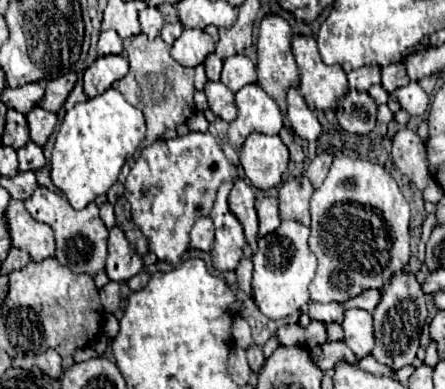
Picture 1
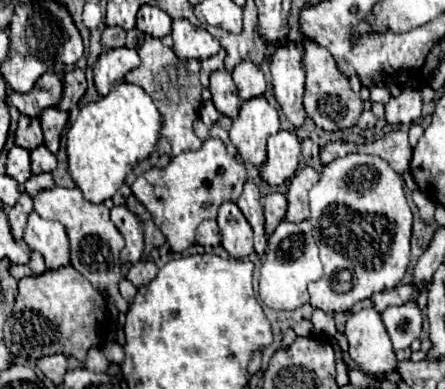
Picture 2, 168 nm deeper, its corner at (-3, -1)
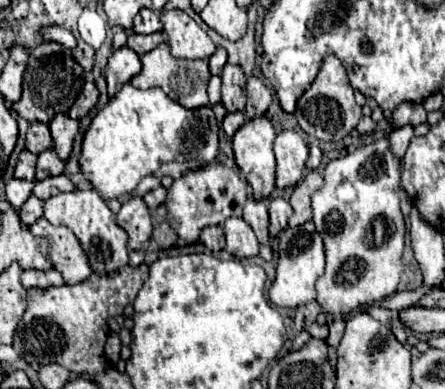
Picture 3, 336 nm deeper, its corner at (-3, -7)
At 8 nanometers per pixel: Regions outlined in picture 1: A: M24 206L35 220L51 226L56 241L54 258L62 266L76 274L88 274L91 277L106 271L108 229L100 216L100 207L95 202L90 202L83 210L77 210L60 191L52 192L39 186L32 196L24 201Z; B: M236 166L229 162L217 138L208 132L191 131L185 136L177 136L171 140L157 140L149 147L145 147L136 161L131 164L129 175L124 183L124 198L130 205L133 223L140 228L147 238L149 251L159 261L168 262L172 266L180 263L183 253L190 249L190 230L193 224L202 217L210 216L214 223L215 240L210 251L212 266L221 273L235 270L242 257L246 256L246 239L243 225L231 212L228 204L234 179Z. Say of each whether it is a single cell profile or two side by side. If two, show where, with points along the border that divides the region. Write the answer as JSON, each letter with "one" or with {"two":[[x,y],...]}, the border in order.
{"A":"one","B":{"two":[[233,181],[224,181],[218,187],[209,212],[210,215]]}}

